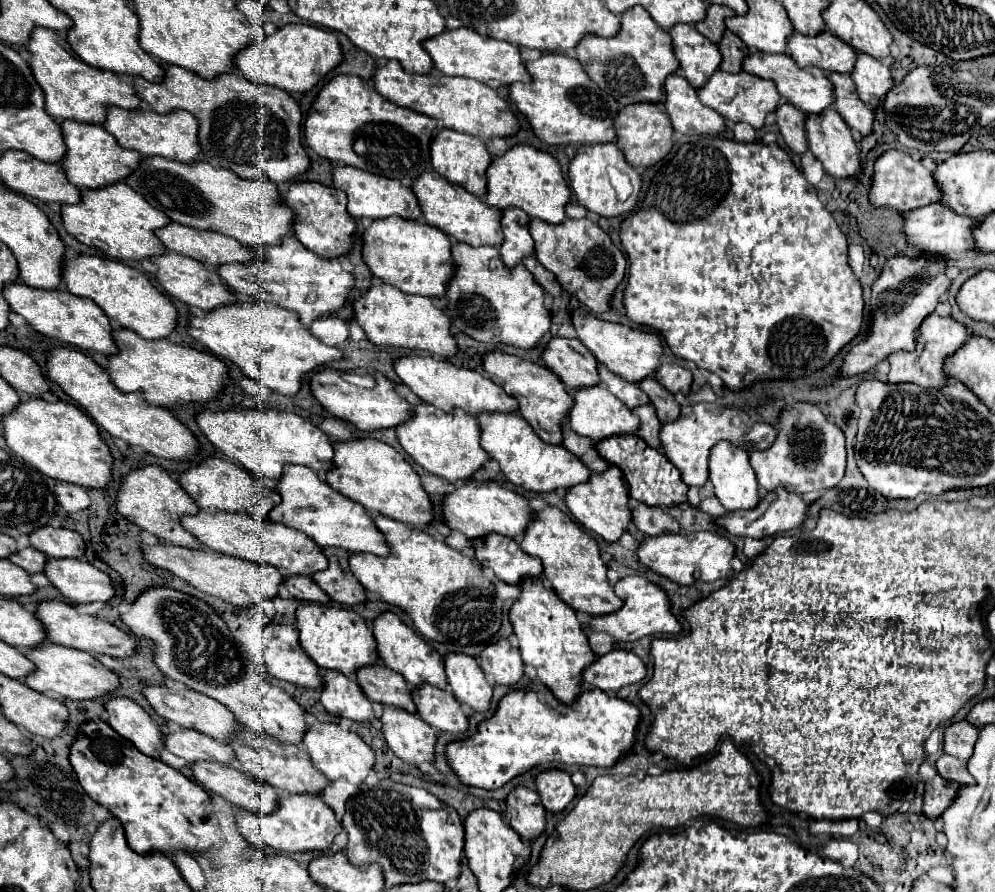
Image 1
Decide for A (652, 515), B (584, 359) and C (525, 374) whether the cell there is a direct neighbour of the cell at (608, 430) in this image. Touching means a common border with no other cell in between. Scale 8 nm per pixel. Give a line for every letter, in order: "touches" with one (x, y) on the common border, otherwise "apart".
A: apart
B: touches (586, 386)
C: touches (571, 409)

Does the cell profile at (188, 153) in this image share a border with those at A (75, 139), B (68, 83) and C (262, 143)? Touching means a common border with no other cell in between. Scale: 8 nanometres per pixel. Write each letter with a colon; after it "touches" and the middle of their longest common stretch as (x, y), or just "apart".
A: touches (119, 143)
B: touches (119, 108)
C: touches (193, 116)

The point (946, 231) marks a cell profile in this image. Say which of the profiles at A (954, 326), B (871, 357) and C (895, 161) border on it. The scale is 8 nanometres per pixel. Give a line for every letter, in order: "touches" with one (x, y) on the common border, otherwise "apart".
A: apart
B: touches (935, 251)
C: touches (921, 206)

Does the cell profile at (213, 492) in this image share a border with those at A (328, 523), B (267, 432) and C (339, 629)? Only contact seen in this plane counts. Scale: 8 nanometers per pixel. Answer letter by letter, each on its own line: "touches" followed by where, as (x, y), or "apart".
A: touches (276, 504)
B: touches (251, 473)
C: apart

